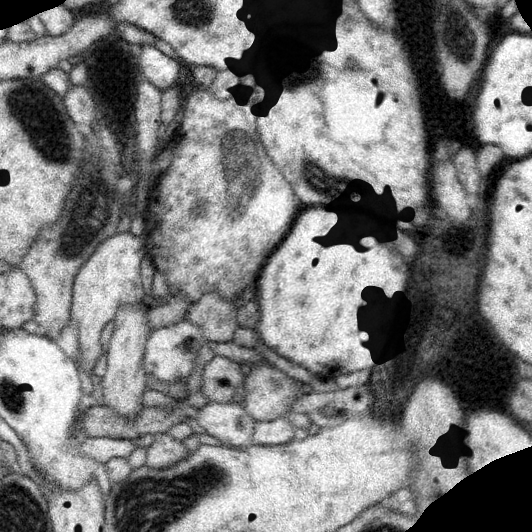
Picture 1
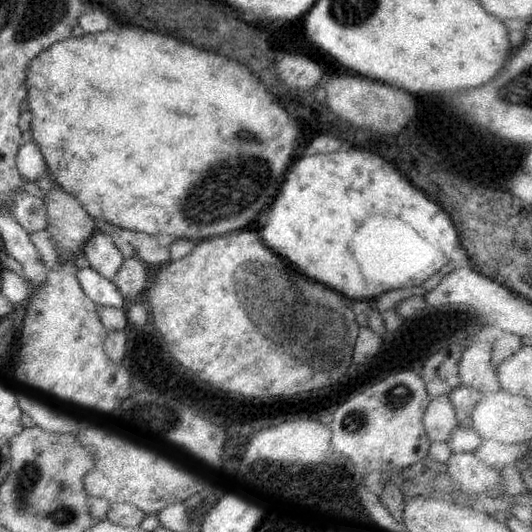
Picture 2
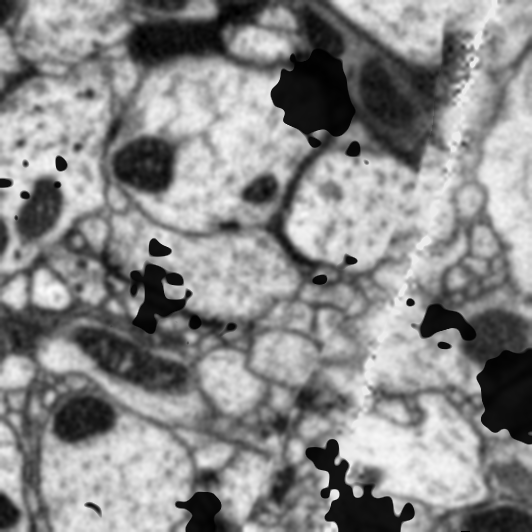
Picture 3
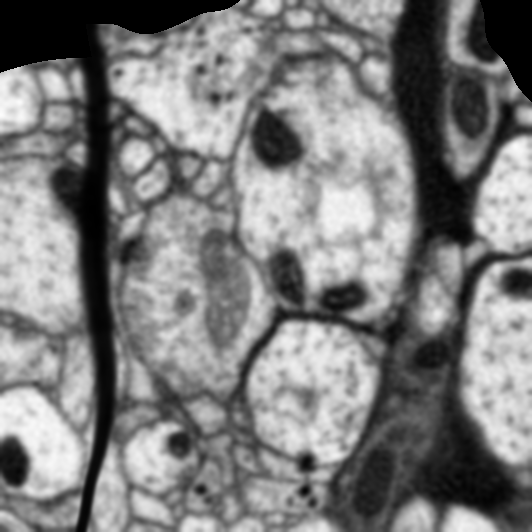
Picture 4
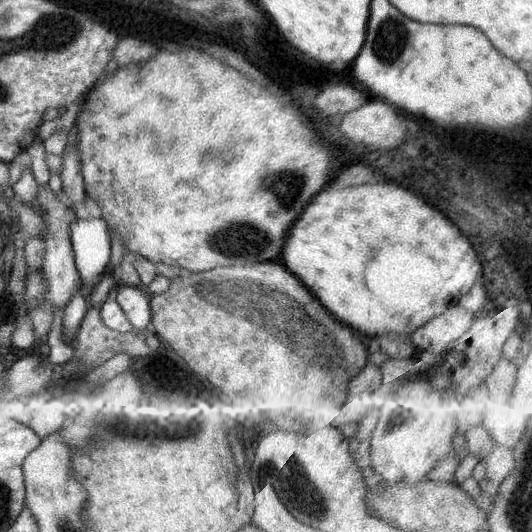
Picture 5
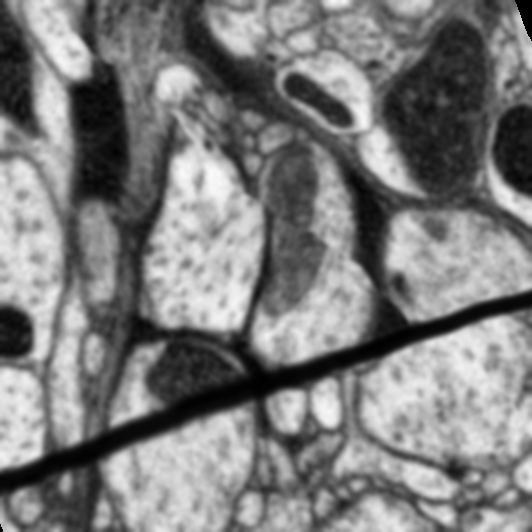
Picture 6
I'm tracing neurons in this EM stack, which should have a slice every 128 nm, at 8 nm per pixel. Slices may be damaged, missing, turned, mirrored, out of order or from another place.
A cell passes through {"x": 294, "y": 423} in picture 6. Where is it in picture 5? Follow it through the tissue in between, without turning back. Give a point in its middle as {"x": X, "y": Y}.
{"x": 134, "y": 303}

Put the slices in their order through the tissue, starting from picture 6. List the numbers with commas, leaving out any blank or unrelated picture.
6, 2, 5, 4, 1, 3

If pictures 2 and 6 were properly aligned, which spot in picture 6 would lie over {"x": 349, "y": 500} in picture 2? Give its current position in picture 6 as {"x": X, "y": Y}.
{"x": 417, "y": 98}

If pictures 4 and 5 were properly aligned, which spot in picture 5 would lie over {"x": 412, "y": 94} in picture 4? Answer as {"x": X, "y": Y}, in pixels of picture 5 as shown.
{"x": 168, "y": 34}

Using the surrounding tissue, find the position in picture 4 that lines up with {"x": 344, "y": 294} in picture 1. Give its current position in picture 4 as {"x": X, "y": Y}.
{"x": 312, "y": 390}

